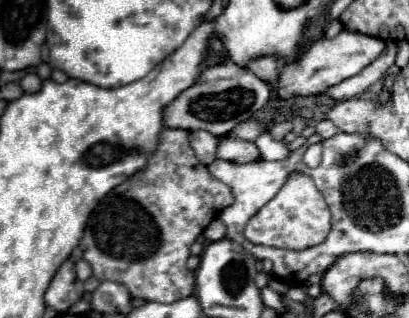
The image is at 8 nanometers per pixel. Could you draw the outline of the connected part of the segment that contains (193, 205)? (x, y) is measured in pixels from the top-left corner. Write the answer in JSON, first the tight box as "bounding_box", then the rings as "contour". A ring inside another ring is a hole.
{"bounding_box":[79,128,234,302],"contour":[[[165,128],[159,134],[159,146],[149,158],[147,168],[129,176],[99,202],[81,238],[79,246],[83,250],[83,258],[93,266],[93,276],[125,284],[133,298],[177,302],[191,296],[195,288],[195,276],[185,266],[189,248],[217,213],[234,201],[232,196],[231,201],[217,201],[217,185],[222,185],[222,182],[215,180],[207,166],[197,160],[197,156],[191,152],[191,146],[187,144],[187,136],[189,132],[185,130]]]}

